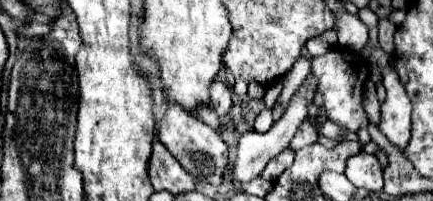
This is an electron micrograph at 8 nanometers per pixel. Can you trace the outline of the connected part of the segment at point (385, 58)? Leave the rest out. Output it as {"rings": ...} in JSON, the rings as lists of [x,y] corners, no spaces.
{"rings":[[[377,27],[369,29],[369,53],[371,61],[379,67],[383,75],[383,85],[387,89],[387,99],[381,103],[381,121],[379,131],[399,149],[405,149],[409,143],[411,129],[411,101],[399,81],[397,71],[393,69],[391,55],[387,55],[377,41]]]}

